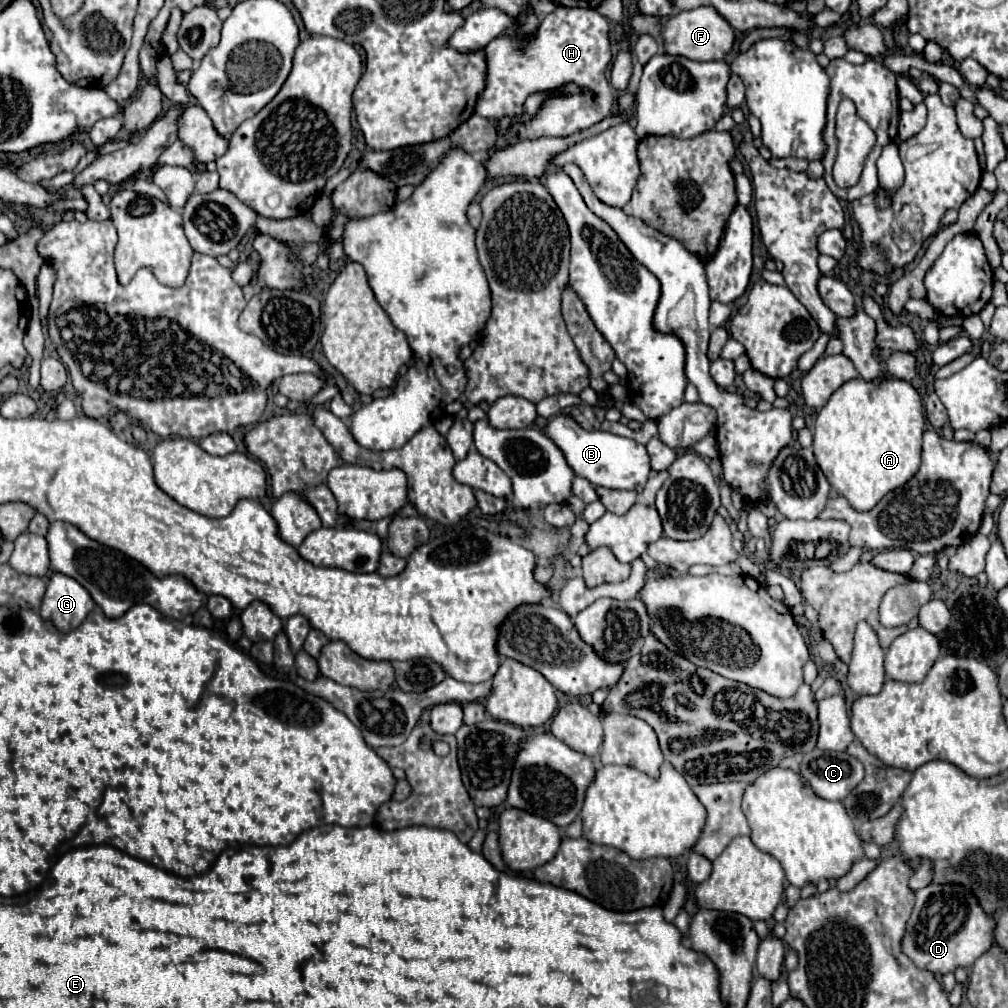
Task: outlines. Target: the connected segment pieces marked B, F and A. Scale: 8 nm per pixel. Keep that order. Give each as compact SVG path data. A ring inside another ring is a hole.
M566 413L552 415L544 425L544 433L564 453L570 469L578 477L584 477L598 487L628 489L628 491L634 489L634 491L642 493L646 481L650 479L650 473L652 473L650 457L646 453L646 447L636 443L634 439L626 439L626 437L606 433L606 431L586 431Z
M698 7L672 15L662 27L664 53L682 55L694 61L718 61L728 55L734 45L734 29L712 7Z
M858 377L836 389L828 403L818 411L814 429L814 457L838 495L842 495L856 511L870 511L886 493L902 487L920 469L922 433L922 401L918 391L908 381L888 379L884 383L870 383Z

